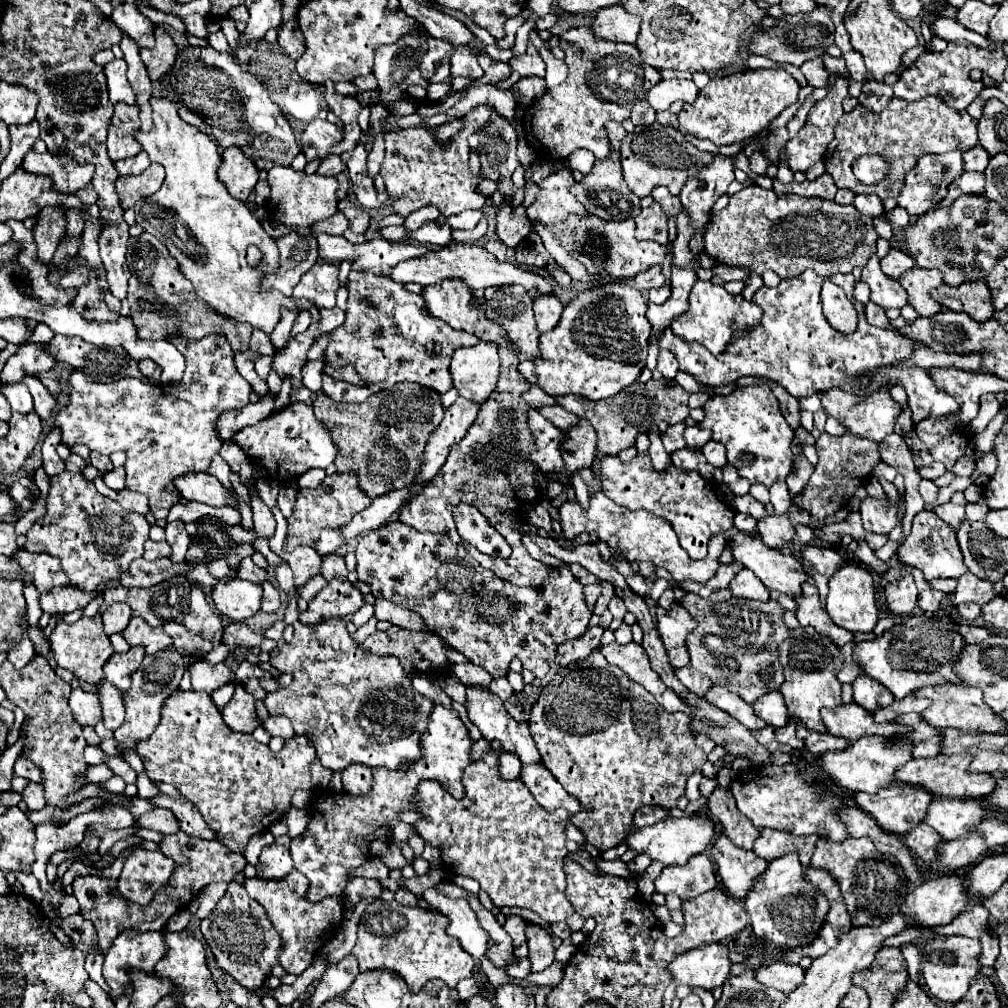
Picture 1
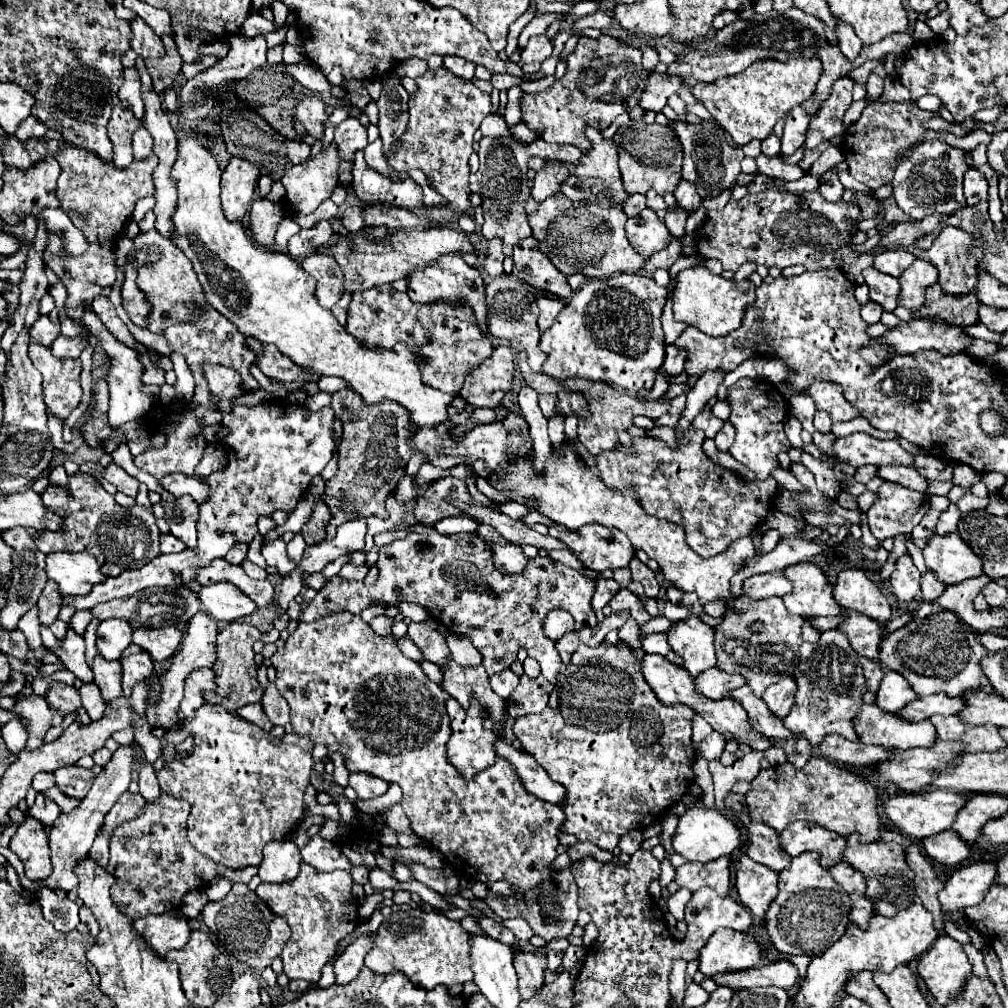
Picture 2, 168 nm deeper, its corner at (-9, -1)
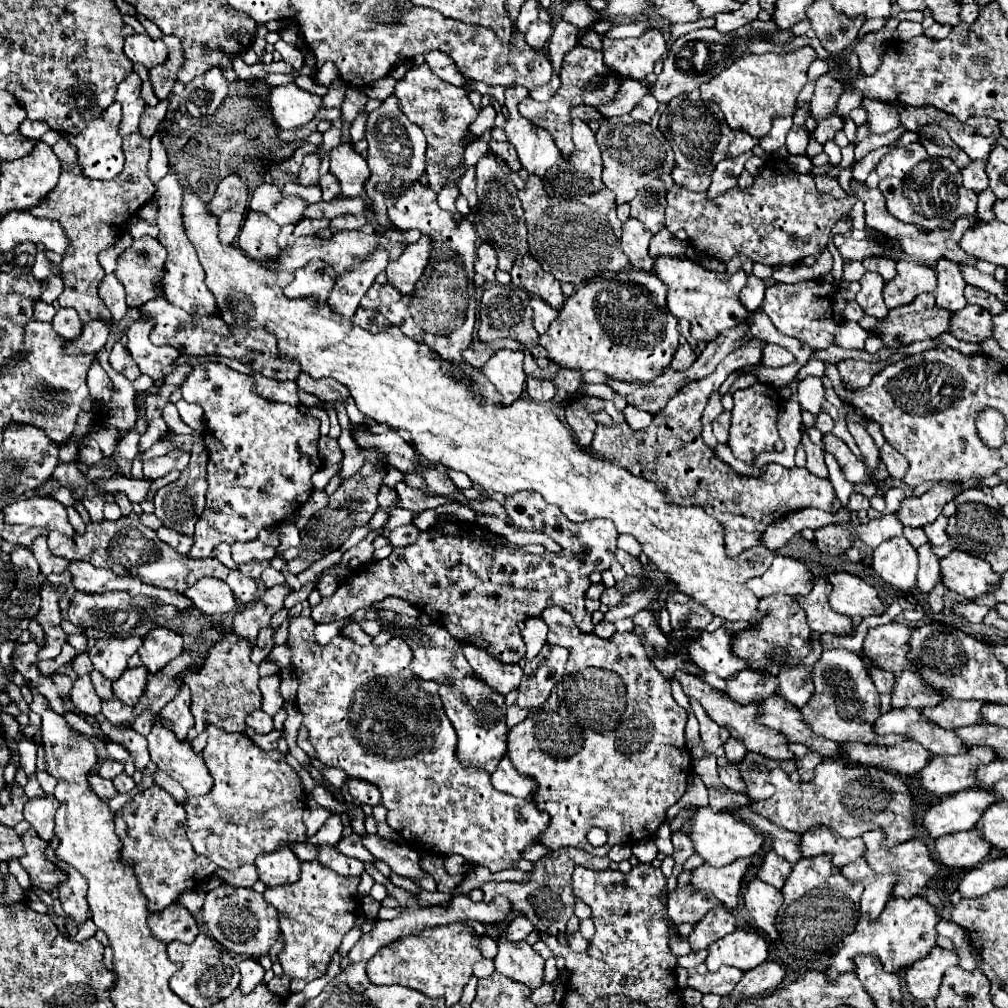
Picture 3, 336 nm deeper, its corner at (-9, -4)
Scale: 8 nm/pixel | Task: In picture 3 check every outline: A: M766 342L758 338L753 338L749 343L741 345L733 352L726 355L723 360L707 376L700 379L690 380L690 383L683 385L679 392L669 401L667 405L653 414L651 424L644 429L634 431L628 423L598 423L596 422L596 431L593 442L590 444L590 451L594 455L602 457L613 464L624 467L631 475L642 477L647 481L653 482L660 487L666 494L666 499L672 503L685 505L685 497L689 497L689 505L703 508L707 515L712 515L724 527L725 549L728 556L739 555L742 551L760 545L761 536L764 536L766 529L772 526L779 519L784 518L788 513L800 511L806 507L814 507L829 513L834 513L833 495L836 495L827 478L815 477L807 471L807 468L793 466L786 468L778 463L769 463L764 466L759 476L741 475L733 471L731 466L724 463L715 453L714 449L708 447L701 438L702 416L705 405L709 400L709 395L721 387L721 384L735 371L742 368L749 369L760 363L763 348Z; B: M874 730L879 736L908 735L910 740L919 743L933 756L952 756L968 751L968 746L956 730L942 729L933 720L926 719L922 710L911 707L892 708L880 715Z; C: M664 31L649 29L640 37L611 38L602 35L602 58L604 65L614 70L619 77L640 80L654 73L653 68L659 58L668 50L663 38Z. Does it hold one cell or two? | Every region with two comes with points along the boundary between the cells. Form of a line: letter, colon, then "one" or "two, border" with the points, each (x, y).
A: one
B: one
C: one

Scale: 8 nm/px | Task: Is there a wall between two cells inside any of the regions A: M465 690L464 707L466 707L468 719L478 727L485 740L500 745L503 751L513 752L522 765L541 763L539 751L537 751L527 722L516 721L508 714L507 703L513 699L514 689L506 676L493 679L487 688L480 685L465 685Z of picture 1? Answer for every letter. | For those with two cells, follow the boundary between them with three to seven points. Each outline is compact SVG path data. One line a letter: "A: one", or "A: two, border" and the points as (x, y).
A: two, border (487, 689), (497, 696), (506, 703)

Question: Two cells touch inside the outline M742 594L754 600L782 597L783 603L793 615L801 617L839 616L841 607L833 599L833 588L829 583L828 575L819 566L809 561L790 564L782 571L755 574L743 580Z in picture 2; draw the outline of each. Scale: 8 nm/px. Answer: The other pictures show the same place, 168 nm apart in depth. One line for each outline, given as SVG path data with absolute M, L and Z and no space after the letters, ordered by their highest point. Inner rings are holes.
M809 561L799 562L798 564L790 564L782 570L783 575L789 583L792 584L791 592L782 596L783 603L793 615L801 617L817 617L817 616L839 616L841 607L836 604L833 599L833 588L829 583L828 575L822 571L819 566L809 563Z
M782 571L755 574L745 578L742 586L742 594L754 600L786 596L792 590Z

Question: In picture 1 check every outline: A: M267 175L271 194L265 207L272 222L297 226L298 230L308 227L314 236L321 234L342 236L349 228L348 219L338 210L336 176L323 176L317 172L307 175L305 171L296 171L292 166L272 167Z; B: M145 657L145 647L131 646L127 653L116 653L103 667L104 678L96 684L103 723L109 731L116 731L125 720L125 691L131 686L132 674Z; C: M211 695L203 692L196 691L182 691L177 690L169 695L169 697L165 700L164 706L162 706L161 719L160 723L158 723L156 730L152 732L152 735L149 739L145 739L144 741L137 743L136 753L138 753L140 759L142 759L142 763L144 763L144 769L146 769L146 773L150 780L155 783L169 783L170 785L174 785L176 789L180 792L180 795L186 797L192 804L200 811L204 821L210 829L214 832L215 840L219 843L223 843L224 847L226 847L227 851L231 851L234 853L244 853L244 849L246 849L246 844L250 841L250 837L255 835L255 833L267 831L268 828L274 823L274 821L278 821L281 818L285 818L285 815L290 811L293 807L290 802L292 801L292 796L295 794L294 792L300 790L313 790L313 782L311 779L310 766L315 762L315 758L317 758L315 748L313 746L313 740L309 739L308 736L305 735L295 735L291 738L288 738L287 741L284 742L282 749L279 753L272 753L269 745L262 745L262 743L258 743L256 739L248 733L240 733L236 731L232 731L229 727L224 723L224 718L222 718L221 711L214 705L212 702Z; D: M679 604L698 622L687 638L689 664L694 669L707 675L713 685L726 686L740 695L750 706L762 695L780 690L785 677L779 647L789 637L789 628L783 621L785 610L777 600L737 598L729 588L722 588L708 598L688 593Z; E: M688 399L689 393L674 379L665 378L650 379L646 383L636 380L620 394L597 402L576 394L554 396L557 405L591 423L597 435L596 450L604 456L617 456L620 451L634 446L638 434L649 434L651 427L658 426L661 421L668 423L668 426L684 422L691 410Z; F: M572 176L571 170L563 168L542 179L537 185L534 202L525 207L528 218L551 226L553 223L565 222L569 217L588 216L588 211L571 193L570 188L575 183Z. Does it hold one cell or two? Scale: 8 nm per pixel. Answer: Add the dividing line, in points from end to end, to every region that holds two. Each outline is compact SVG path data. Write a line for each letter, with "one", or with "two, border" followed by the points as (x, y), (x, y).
A: two, border (338, 212), (327, 218), (319, 219), (310, 228)
B: two, border (103, 679), (114, 685), (124, 692)
C: one
D: one
E: one
F: one

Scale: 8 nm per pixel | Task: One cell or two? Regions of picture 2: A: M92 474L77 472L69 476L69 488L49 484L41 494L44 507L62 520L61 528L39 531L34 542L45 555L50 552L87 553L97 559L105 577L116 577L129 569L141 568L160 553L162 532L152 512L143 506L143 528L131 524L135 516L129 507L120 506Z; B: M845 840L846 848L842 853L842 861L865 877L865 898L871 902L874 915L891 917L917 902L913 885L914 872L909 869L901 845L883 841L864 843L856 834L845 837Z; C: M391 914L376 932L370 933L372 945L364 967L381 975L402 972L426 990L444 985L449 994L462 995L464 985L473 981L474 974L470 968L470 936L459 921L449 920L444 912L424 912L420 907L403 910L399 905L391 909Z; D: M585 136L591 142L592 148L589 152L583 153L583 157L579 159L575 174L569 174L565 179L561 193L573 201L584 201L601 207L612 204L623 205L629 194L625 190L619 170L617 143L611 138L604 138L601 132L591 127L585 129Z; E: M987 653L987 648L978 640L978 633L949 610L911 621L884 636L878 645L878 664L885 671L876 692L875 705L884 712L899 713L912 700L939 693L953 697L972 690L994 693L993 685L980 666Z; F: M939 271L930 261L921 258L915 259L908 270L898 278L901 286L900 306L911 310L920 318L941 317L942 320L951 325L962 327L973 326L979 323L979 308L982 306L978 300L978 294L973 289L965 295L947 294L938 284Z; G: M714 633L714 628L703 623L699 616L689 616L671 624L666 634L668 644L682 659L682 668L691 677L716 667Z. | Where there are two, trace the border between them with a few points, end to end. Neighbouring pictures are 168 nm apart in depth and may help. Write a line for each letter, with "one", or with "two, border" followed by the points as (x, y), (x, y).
A: one
B: one
C: one
D: one
E: two, border (885, 670), (895, 671), (900, 674), (918, 698)
F: two, border (937, 283), (933, 283), (925, 291), (924, 304), (917, 313)
G: one

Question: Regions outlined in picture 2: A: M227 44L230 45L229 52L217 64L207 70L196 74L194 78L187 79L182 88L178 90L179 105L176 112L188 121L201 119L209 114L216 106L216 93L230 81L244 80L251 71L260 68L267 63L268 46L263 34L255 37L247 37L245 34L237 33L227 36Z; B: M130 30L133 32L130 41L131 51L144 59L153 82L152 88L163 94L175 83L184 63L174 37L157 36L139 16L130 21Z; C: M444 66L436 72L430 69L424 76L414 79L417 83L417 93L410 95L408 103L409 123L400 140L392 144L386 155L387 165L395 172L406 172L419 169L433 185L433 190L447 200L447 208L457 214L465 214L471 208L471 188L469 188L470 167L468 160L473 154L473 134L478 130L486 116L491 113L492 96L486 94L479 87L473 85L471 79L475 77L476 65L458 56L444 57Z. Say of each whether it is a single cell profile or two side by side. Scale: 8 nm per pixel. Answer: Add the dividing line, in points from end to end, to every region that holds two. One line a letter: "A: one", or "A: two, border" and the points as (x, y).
A: one
B: two, border (160, 37), (164, 46), (164, 54), (160, 57), (144, 59)
C: two, border (443, 67), (455, 75), (470, 80)

